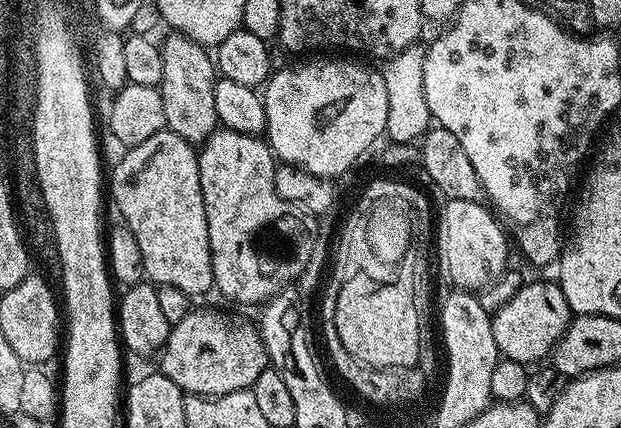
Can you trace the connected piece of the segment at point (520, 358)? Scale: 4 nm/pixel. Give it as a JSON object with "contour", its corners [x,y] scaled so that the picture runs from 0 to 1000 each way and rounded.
{"contour":[[[844,659],[841,675],[807,722],[791,736],[794,797],[800,797],[805,832],[824,839],[844,853],[857,853],[866,839],[879,841],[897,797],[919,757],[923,729],[916,703],[910,703],[910,685],[899,659],[855,661]]]}

